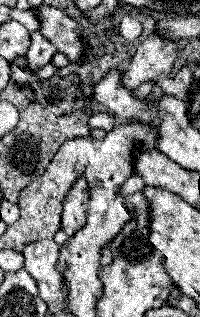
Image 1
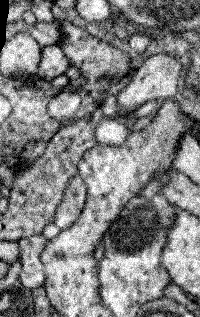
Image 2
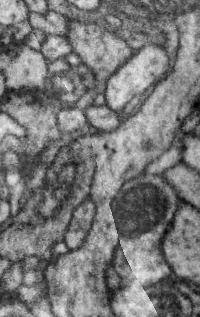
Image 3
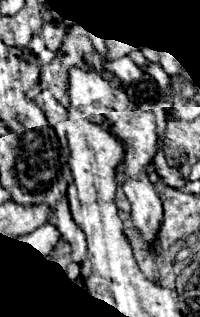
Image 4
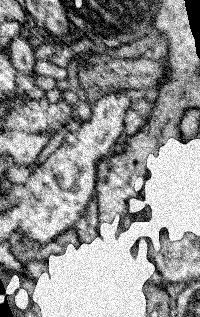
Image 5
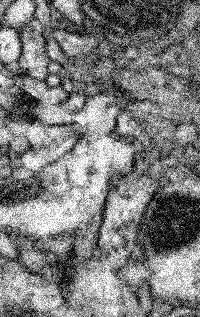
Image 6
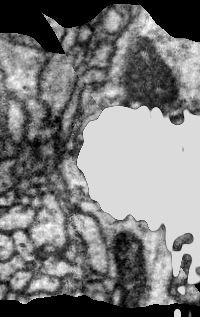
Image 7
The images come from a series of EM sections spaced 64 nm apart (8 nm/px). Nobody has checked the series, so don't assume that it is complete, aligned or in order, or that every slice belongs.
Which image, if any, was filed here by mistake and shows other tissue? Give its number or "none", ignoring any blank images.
none

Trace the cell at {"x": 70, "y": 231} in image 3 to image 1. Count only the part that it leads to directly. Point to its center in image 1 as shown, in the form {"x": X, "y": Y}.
{"x": 75, "y": 214}

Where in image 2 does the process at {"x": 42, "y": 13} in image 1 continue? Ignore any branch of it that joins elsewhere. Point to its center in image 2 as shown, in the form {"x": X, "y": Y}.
{"x": 94, "y": 60}

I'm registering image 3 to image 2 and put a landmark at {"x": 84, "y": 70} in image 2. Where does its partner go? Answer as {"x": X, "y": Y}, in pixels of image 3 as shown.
{"x": 77, "y": 55}

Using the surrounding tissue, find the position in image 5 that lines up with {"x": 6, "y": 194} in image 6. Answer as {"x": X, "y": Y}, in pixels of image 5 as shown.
{"x": 0, "y": 210}

